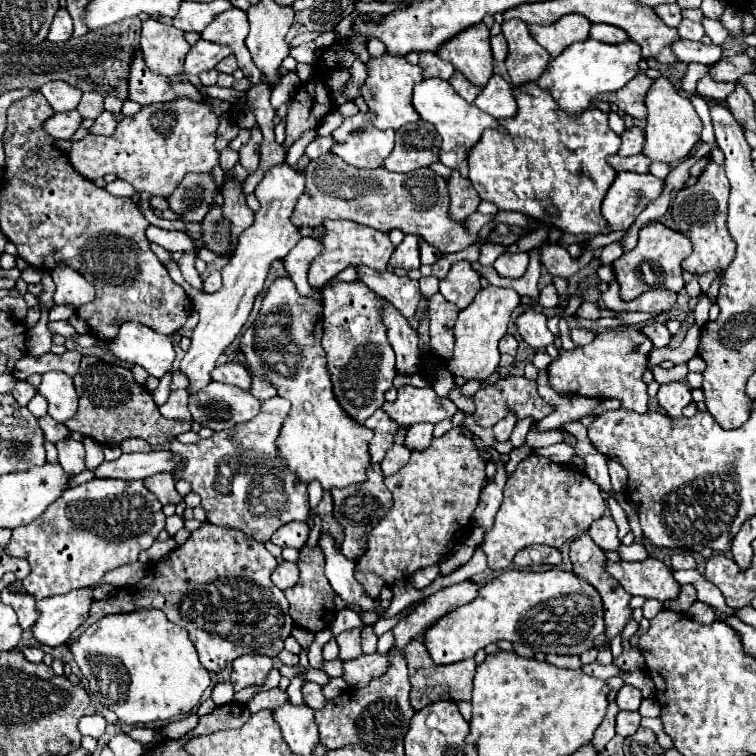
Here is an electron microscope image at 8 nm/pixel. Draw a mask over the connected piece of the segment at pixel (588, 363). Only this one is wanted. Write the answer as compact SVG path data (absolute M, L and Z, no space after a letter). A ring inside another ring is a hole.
M639 329L625 331L603 331L583 347L571 351L561 349L559 357L549 365L549 385L557 393L573 393L593 399L617 399L621 407L635 413L647 411L647 385L643 383L643 373L647 369L649 351L653 343Z

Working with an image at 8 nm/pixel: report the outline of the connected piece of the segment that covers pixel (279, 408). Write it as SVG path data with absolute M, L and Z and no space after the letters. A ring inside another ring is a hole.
M273 397L261 403L261 411L255 419L235 425L227 431L213 433L213 437L201 439L195 445L181 445L177 439L171 439L169 451L187 459L187 463L183 463L183 471L175 471L173 479L191 483L191 491L201 497L201 507L205 509L209 523L235 527L245 535L251 535L255 541L267 543L273 531L285 523L309 519L307 485L301 483L293 473L285 471L277 461L275 441L283 421L289 415L289 409L289 401ZM253 457L261 461L251 463ZM265 463L267 473L255 473L255 469L263 467ZM219 475L227 477L227 487L219 485Z

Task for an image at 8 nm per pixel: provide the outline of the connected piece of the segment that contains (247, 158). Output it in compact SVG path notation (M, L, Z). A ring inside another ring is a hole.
M253 127L253 135L251 135L251 141L239 151L239 163L247 169L247 173L249 175L253 175L255 171L257 171L257 167L259 167L259 157L257 157L257 153L255 153L255 149L259 147L259 143L261 143L261 139L263 139L263 135L261 135L261 131L257 129L257 127Z

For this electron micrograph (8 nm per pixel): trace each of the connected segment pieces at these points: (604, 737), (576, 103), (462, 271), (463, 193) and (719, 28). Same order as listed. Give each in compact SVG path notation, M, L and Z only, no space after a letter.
M611 703L607 707L603 723L597 727L595 737L593 737L593 745L595 745L597 751L601 751L611 741L611 737L615 737L615 717L617 717L617 713L619 713L619 707L615 703Z
M595 39L579 41L549 61L537 85L543 91L549 91L563 111L567 111L569 115L581 115L593 105L591 101L599 93L617 91L629 79L633 79L639 73L637 67L639 59L641 59L641 47L635 41L627 41L619 45L609 45Z
M459 261L449 269L447 277L441 279L441 295L459 309L465 309L481 291L479 279L481 275L471 269L469 261Z
M453 171L453 175L449 177L449 197L451 197L449 211L451 217L457 221L463 221L467 215L475 213L481 201L475 187L471 187L471 181L459 175L459 171Z
M703 17L701 19L701 25L703 25L703 29L705 29L705 33L711 37L711 41L713 43L717 43L717 45L721 45L727 37L729 37L729 33L727 33L727 29L719 23L719 21L715 21L715 19L709 19L709 17Z

